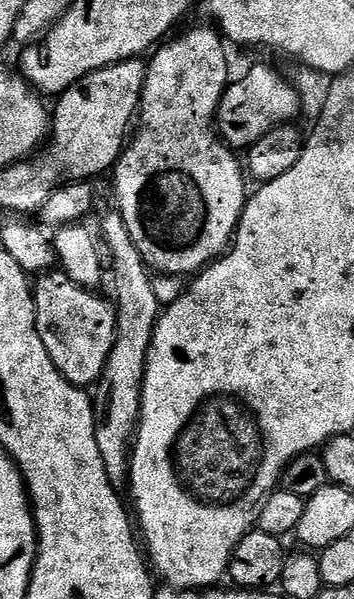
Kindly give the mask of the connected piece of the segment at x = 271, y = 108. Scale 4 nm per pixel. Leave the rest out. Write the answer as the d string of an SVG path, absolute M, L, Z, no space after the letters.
M256 64L241 78L240 84L232 82L225 88L220 99L218 132L223 143L236 150L247 150L270 134L270 130L291 125L299 112L299 90L270 65Z

